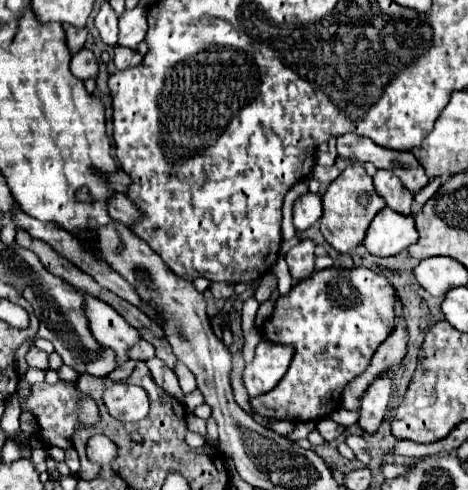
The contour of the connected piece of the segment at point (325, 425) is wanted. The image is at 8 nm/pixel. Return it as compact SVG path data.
M324 418L324 420L320 420L318 424L316 424L316 428L318 428L318 432L322 434L322 438L326 440L326 442L332 442L332 440L336 440L338 436L342 436L344 434L344 426L340 426L340 424L336 424L336 422L332 422L330 418Z

